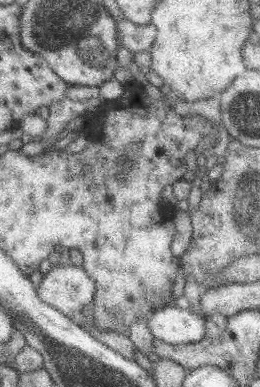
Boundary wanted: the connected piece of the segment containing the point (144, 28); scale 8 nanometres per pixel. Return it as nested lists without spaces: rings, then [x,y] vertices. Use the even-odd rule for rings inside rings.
[[[120,19],[117,23],[120,44],[130,53],[150,51],[157,34],[151,22],[145,25],[134,24],[128,19]]]

